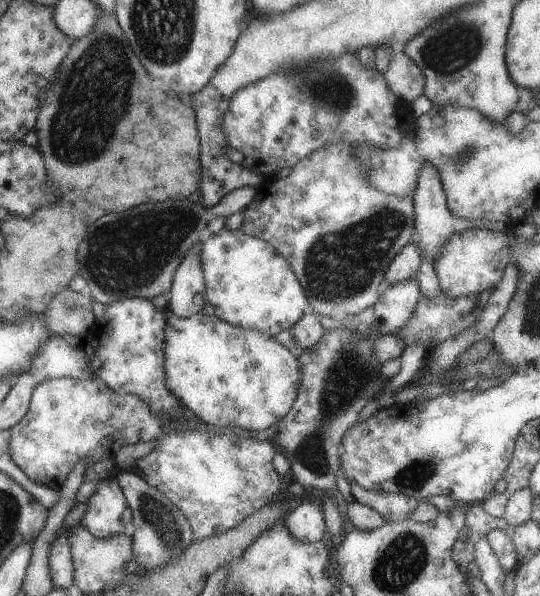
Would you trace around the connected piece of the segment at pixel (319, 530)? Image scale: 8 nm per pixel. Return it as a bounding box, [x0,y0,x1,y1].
[283,499,326,543]

